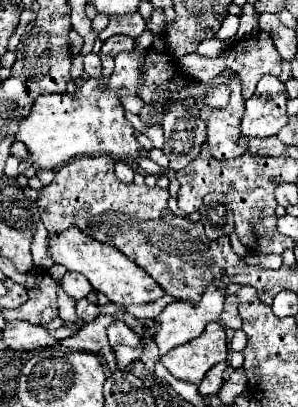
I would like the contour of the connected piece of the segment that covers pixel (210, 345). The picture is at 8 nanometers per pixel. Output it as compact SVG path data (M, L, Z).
M210 323L198 339L170 349L160 361L176 379L198 385L208 369L226 361L226 355L226 331L220 323Z

